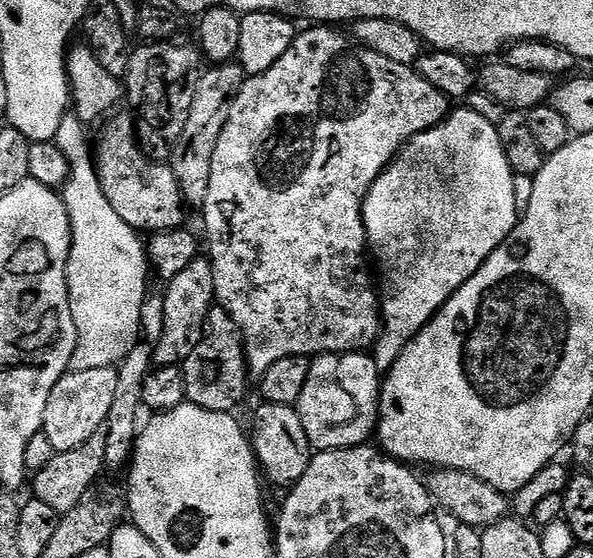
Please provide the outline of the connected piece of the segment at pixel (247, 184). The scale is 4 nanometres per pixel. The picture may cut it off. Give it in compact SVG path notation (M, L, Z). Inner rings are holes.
M316 24L308 29L312 30L301 29L297 33L294 44L290 44L290 48L286 48L286 52L282 55L282 60L278 60L278 64L274 64L274 68L270 68L267 72L262 72L261 74L245 77L242 88L234 100L234 108L230 108L230 120L226 120L226 128L222 128L222 136L218 136L218 148L214 148L214 164L210 164L210 192L206 192L206 200L202 207L202 213L204 213L204 230L208 233L208 242L206 238L206 254L211 261L212 271L214 272L216 302L228 313L230 320L234 320L234 324L240 333L240 339L244 341L244 356L248 360L248 373L256 380L259 380L264 375L266 368L270 368L270 364L276 363L277 360L286 360L286 356L302 356L303 358L308 358L309 356L319 356L322 354L364 352L375 343L377 335L380 334L380 299L378 297L378 286L374 281L373 271L372 274L368 271L368 262L370 266L370 251L368 248L366 228L364 227L364 197L370 192L374 180L378 180L380 173L392 163L392 159L403 150L406 143L414 135L434 128L450 113L450 99L442 92L438 92L438 88L434 88L434 84L426 84L426 80L422 80L422 76L413 67L394 64L394 60L386 60L386 56L378 56L378 52L374 52L370 48L357 44L349 35L348 39L346 35L339 34L336 31L339 29L333 28L331 25Z

